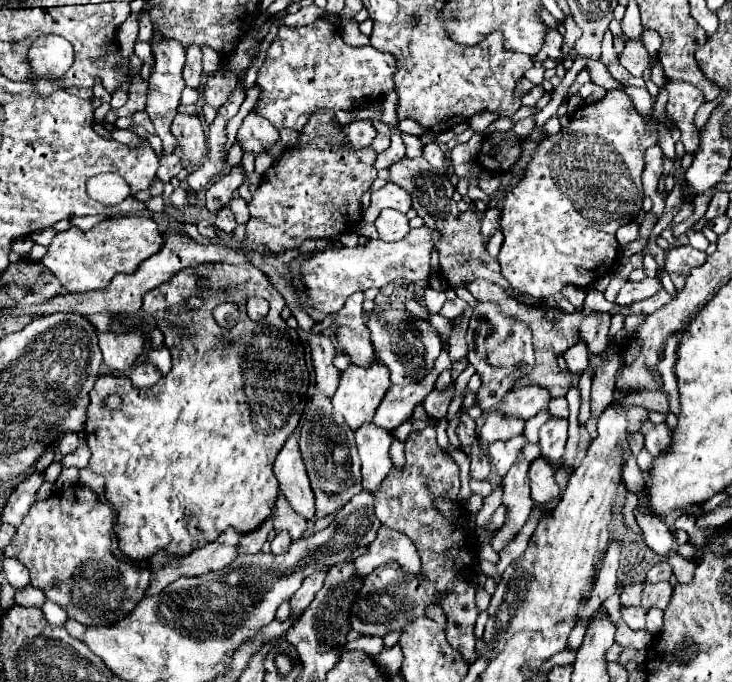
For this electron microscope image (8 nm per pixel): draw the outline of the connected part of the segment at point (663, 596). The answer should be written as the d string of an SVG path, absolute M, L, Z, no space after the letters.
M643 582L643 596L641 596L641 608L647 612L651 608L661 608L665 610L671 602L671 586L669 582L659 582L659 584L649 584Z

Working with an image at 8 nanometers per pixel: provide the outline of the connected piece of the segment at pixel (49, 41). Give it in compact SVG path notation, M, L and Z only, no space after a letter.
M47 34L35 40L29 48L29 66L35 78L63 80L67 68L73 64L73 46L61 36Z

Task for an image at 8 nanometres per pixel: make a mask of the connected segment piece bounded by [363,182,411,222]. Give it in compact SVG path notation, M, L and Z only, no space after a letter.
M387 182L381 190L371 194L369 206L363 210L363 222L373 222L383 208L393 208L405 214L411 208L411 196L397 184Z

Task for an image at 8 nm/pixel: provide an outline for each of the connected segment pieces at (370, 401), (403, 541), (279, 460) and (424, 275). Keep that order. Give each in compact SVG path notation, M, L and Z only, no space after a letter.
M349 364L349 368L339 376L339 388L333 396L333 410L345 418L349 428L357 430L371 422L389 386L387 366L371 364L371 368L359 368Z
M381 526L377 532L377 538L371 542L367 552L353 560L355 576L365 578L375 568L387 562L399 564L399 568L407 574L421 576L421 560L415 544L405 534L391 530L387 526Z
M289 438L275 458L273 472L279 482L279 492L289 506L307 520L315 520L315 496L309 486L305 464L299 452L297 438Z
M421 226L411 230L399 242L383 242L371 238L365 244L357 244L355 248L329 246L325 250L313 252L305 260L301 260L299 282L307 290L305 304L325 314L335 314L355 292L365 292L367 288L383 288L397 278L413 284L423 284L429 280L429 258L437 238L439 232L431 232L427 226Z

